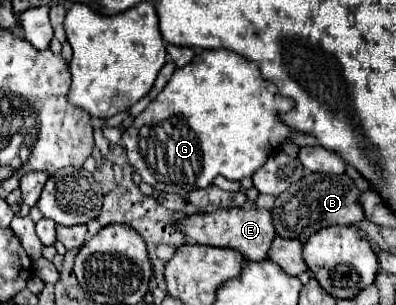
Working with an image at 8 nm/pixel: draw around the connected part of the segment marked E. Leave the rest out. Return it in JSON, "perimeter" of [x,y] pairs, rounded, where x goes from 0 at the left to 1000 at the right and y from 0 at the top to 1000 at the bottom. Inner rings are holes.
{"perimeter":[[[568,682],[523,702],[482,702],[462,734],[452,734],[452,761],[462,761],[482,793],[518,800],[518,807],[553,807],[553,813],[593,813],[624,852],[669,852],[674,813],[694,780],[694,754],[684,734],[684,702],[669,682]]]}

